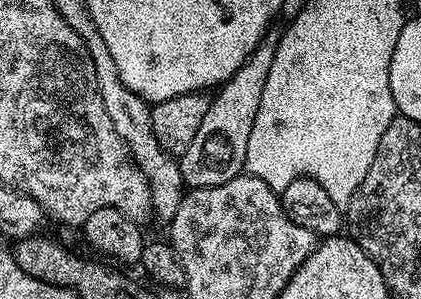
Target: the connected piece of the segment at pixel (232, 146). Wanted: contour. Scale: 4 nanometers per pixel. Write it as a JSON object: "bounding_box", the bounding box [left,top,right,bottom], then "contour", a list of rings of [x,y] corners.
{"bounding_box":[178,32,280,190],"contour":[[[269,32],[264,41],[234,76],[215,91],[210,112],[206,112],[202,124],[198,127],[190,148],[179,155],[178,161],[185,187],[197,190],[226,184],[226,180],[234,180],[245,173],[246,148],[250,144],[250,132],[254,132],[254,120],[262,100],[262,92],[266,88],[266,80],[270,76],[270,64],[274,64],[274,52],[280,45],[280,34]]]}

